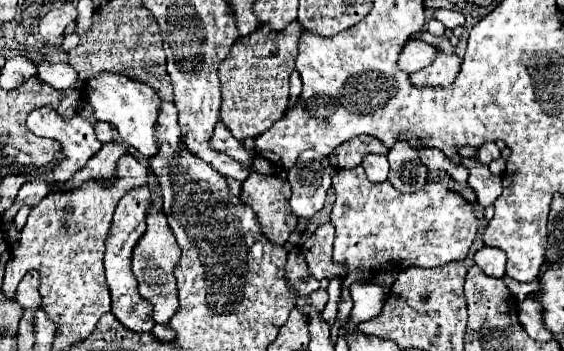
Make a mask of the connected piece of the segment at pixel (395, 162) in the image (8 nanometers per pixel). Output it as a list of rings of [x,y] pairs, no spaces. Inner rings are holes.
[[[399,141],[393,145],[393,149],[387,153],[387,159],[391,163],[389,171],[389,183],[403,193],[415,193],[423,189],[429,177],[429,169],[423,167],[419,153],[409,147],[407,141]]]

